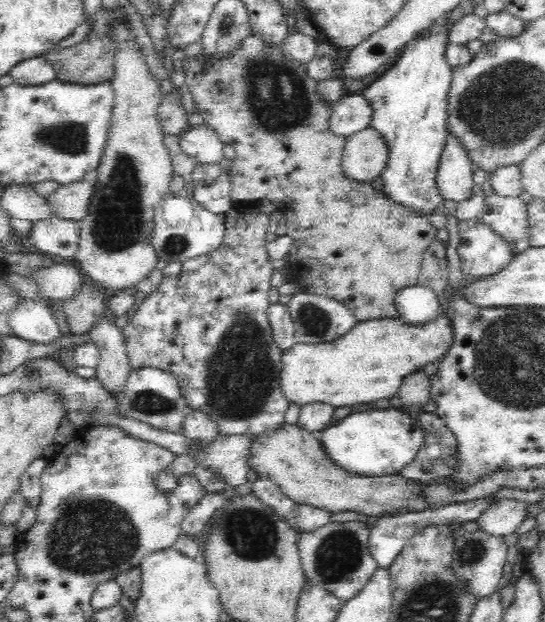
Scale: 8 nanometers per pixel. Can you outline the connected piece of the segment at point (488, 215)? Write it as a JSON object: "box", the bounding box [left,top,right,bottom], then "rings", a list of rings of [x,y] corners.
{"box":[479,193,529,253],"rings":[[[495,193],[485,197],[479,219],[507,238],[512,243],[514,253],[529,248],[526,244],[526,204],[520,198],[508,198]]]}

